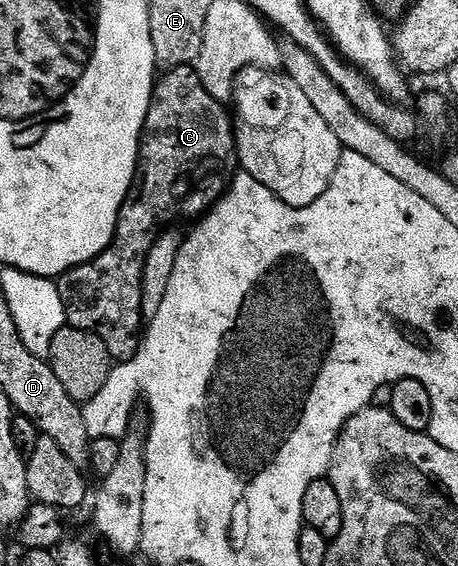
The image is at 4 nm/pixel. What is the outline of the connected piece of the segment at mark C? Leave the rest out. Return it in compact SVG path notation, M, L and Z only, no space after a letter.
M180 65L162 72L153 86L153 98L147 111L145 126L141 132L141 149L137 153L137 173L133 176L133 186L125 197L123 207L119 211L117 226L109 246L95 259L82 265L76 265L57 281L57 290L65 304L65 320L74 329L91 331L91 335L99 335L103 343L107 343L107 351L114 362L132 362L137 354L138 337L143 329L141 300L143 299L143 267L147 263L147 255L157 242L169 221L177 213L177 208L193 193L193 180L205 173L205 197L209 203L216 202L217 184L233 180L239 169L237 160L237 134L235 121L222 102L217 101L203 87L203 79L199 79L193 65Z

